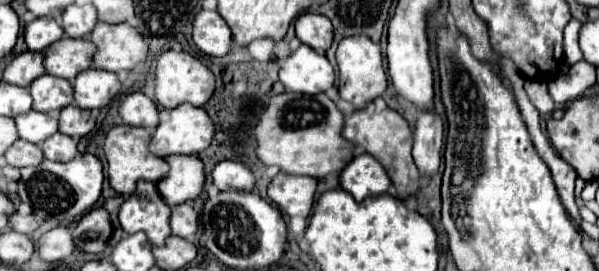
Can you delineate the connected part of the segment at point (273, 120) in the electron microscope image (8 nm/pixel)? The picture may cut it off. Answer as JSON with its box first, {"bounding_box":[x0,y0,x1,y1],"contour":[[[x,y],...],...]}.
{"bounding_box":[255,93,353,177],"contour":[[[281,93],[271,99],[255,127],[257,157],[265,165],[277,165],[285,173],[325,177],[339,173],[353,159],[353,143],[343,139],[343,113],[325,95]]]}

